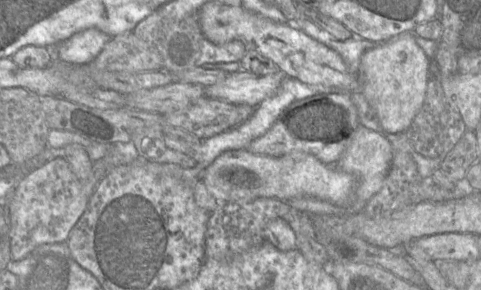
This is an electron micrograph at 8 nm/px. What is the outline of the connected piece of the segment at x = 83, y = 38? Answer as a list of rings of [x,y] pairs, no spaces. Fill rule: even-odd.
[[[90,28],[78,32],[55,47],[55,58],[71,64],[89,64],[101,52],[110,37]]]

